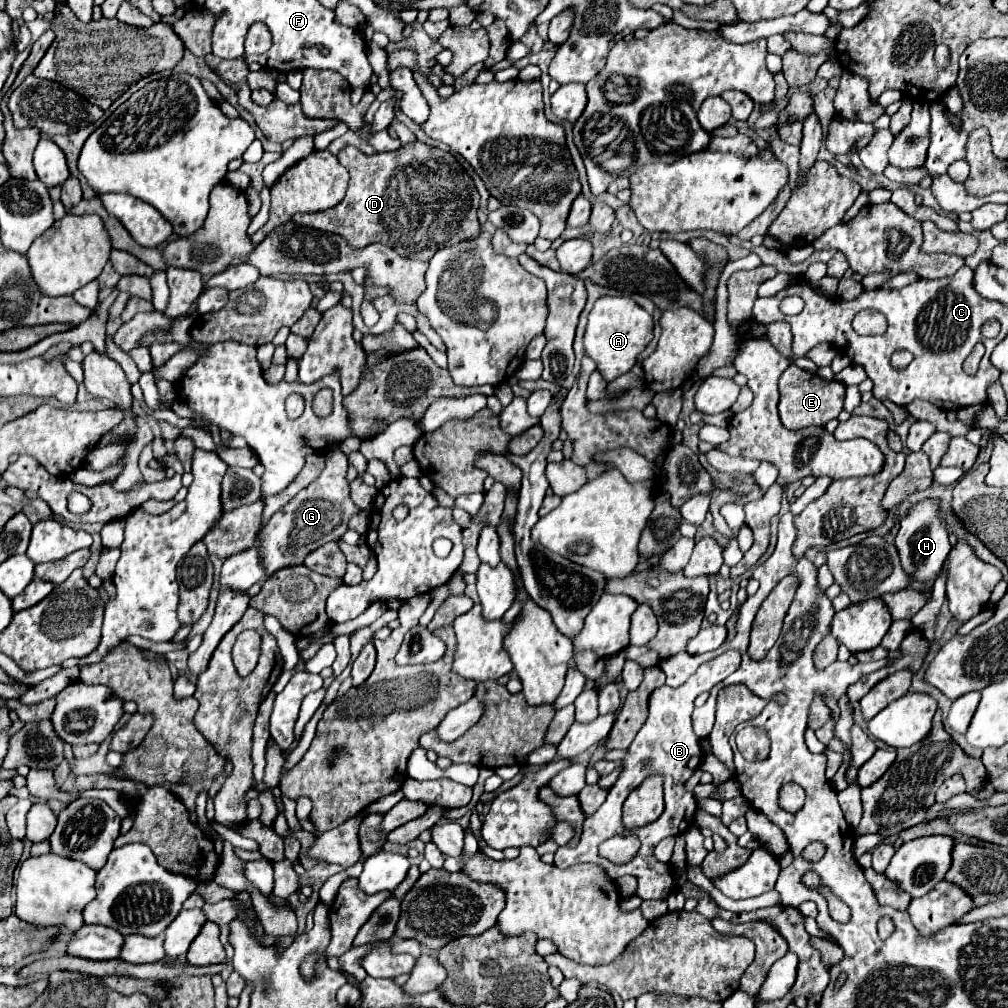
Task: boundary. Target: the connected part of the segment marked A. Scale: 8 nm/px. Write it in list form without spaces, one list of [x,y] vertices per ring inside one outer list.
[[[603,296],[595,302],[587,322],[585,352],[597,362],[597,370],[607,382],[629,372],[637,364],[637,356],[647,348],[651,340],[653,340],[653,318],[635,300],[625,296],[619,298]]]

